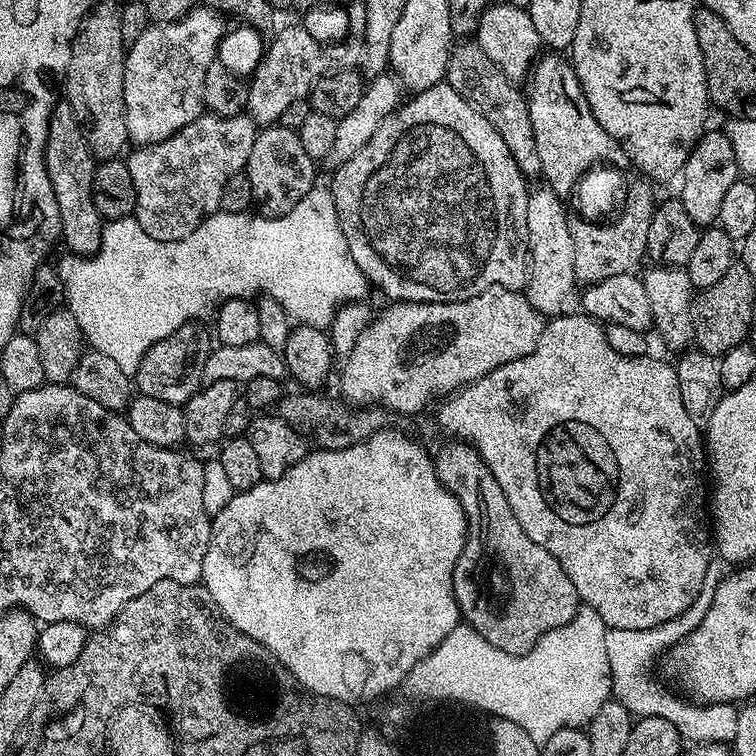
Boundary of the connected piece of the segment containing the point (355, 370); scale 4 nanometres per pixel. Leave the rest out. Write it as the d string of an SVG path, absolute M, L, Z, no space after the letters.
M502 286L458 302L405 300L387 306L354 342L354 350L343 357L339 395L352 406L379 406L404 416L412 416L431 400L447 398L490 370L530 354L546 323L523 291Z

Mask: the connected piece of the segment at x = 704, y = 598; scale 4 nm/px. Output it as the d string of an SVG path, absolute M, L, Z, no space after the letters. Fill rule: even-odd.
M716 566L709 567L702 590L698 598L681 616L675 616L670 622L659 624L657 628L643 630L618 630L609 628L606 634L606 654L610 658L610 674L612 675L612 696L633 717L657 716L666 718L666 722L674 722L681 741L698 744L728 744L734 738L734 730L738 727L738 708L736 704L701 704L685 698L679 691L671 692L652 681L648 671L656 660L656 655L665 648L671 649L680 643L685 636L691 634L706 618L706 610L710 610L710 602L720 584L722 572ZM684 699L684 700L683 700ZM692 740L692 741L688 741Z

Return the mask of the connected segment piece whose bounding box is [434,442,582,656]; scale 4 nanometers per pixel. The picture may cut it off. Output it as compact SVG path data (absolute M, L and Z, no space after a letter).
M463 442L448 443L452 444L442 445L440 453L435 453L436 473L445 488L454 494L454 498L462 506L464 517L468 520L468 537L464 540L464 549L458 558L456 569L452 575L452 589L456 595L456 605L460 607L463 623L468 624L478 634L482 634L482 638L486 638L486 642L490 642L495 648L510 653L512 656L521 656L522 653L528 652L535 646L542 634L554 628L566 626L570 622L570 618L574 618L574 614L582 606L580 595L578 590L574 590L574 582L570 582L566 570L562 570L558 558L554 558L554 554L550 554L550 550L542 550L542 546L538 546L538 542L534 542L534 538L530 538L530 534L526 534L526 530L522 530L522 526L518 526L518 518L514 518L514 510L510 510L510 502L506 502L506 494L502 494L502 486L498 486L494 474L490 474L486 462L477 454L475 448L471 444Z

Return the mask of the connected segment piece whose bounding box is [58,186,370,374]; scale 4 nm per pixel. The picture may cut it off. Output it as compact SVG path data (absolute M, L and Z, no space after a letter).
M314 186L306 194L306 198L302 198L302 202L298 202L298 206L294 206L294 210L290 210L285 216L262 216L247 212L215 212L212 216L208 216L198 226L198 230L194 230L190 234L186 234L186 238L175 240L174 242L162 242L158 238L150 238L150 234L146 234L146 230L142 230L142 226L138 226L135 218L127 220L109 220L105 223L104 233L102 234L102 242L100 248L93 256L74 256L65 255L65 260L58 264L60 280L64 283L64 298L66 307L69 312L74 314L74 318L78 318L78 326L82 330L87 347L93 352L101 352L111 358L117 366L122 366L122 370L129 374L135 373L136 367L142 362L142 358L146 354L146 350L150 350L150 346L154 346L158 342L162 342L162 338L173 336L183 324L199 321L200 316L211 313L213 310L225 304L230 298L235 296L251 297L251 292L263 293L265 296L274 298L274 302L278 302L282 306L282 310L288 313L293 321L300 324L309 324L315 328L327 329L334 317L336 310L345 302L360 302L365 299L364 295L370 292L368 279L362 274L362 270L354 262L354 258L350 258L350 250L346 246L346 238L342 234L342 226L338 222L338 210L334 206L334 198L332 197L331 187Z

